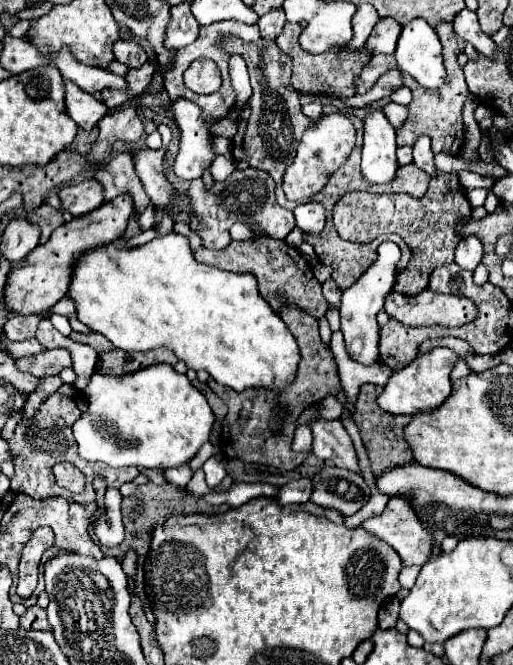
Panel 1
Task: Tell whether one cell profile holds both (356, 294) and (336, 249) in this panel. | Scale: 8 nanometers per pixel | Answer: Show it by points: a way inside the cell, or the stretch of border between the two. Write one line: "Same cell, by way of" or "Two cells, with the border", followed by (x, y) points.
Two cells, with the border (343, 291), (346, 288), (350, 288), (376, 262), (378, 246), (382, 242), (394, 242), (399, 246), (401, 250), (401, 259), (397, 263), (399, 270)

